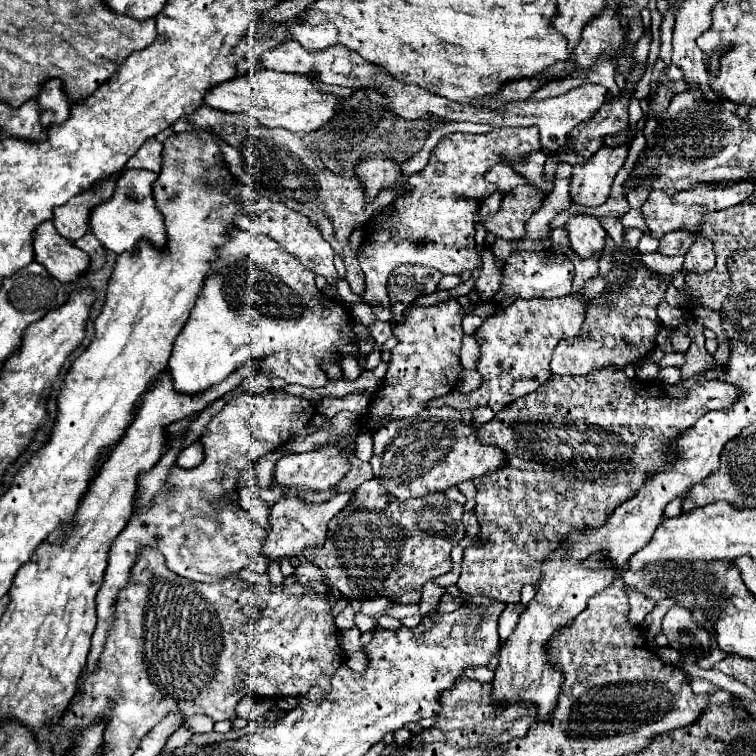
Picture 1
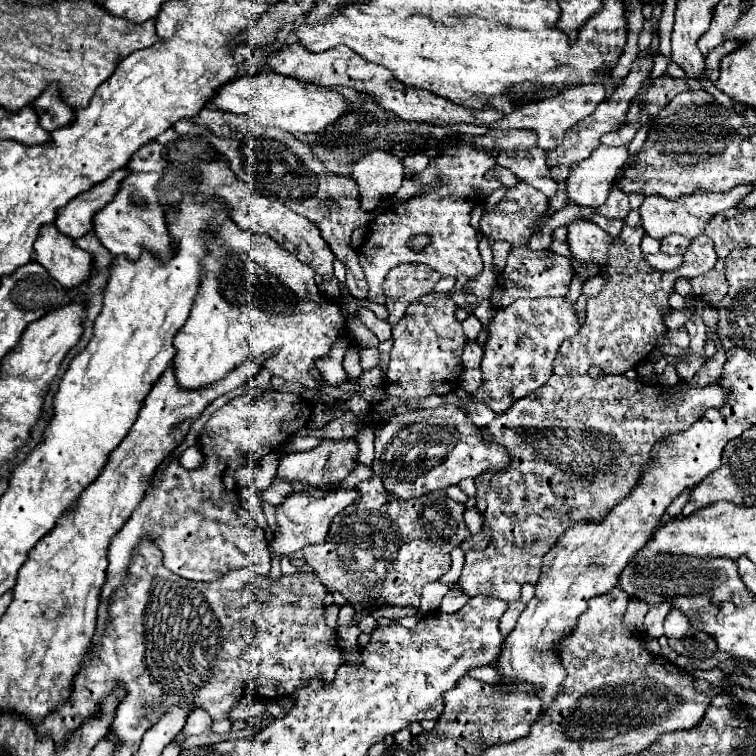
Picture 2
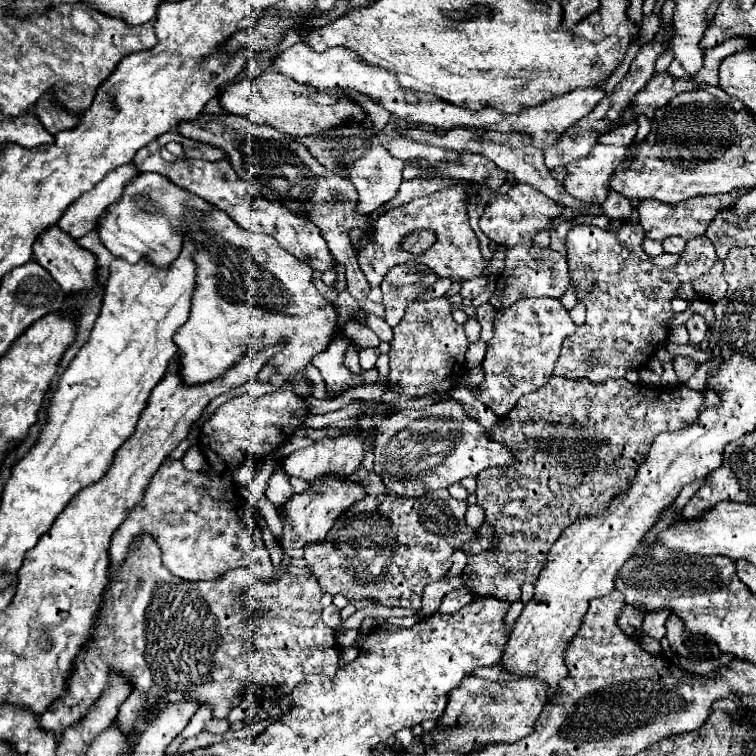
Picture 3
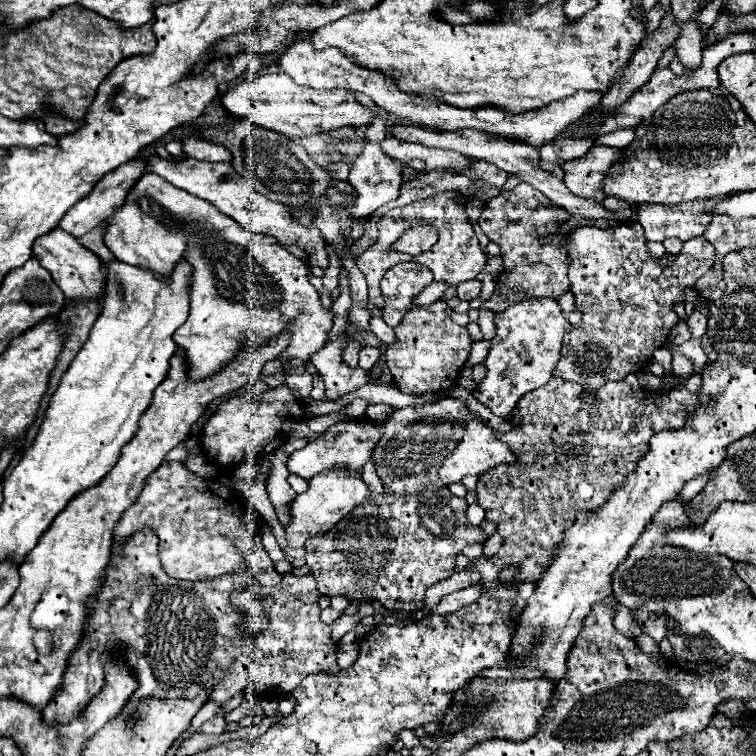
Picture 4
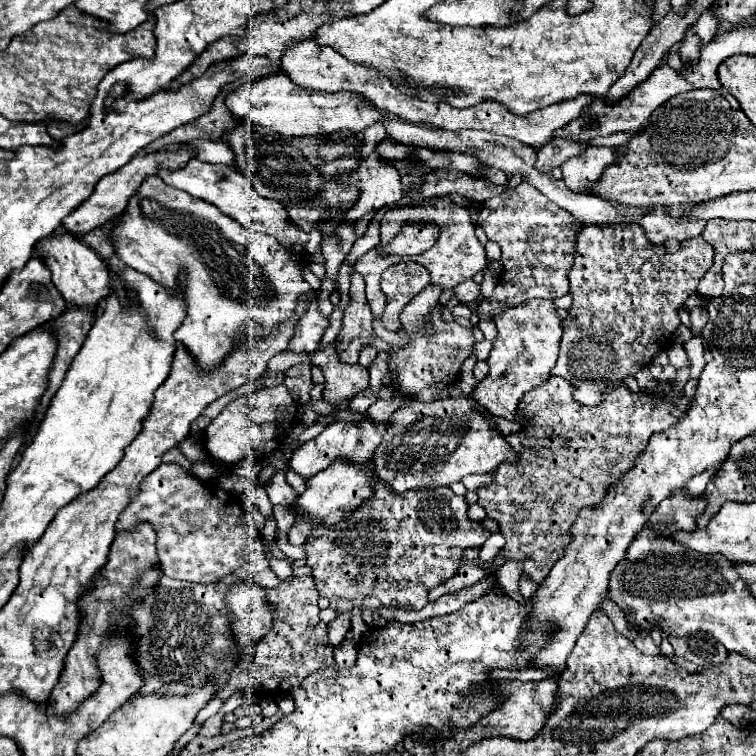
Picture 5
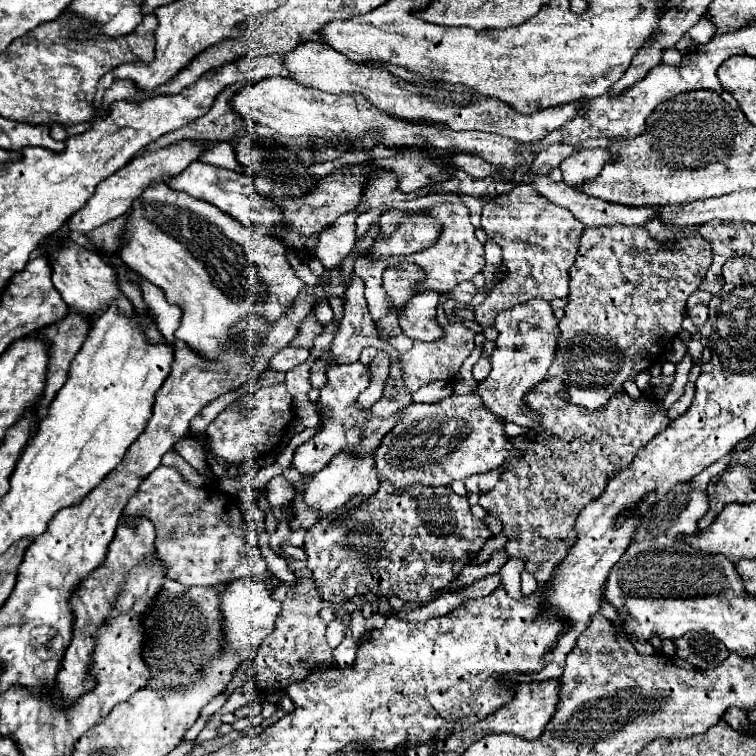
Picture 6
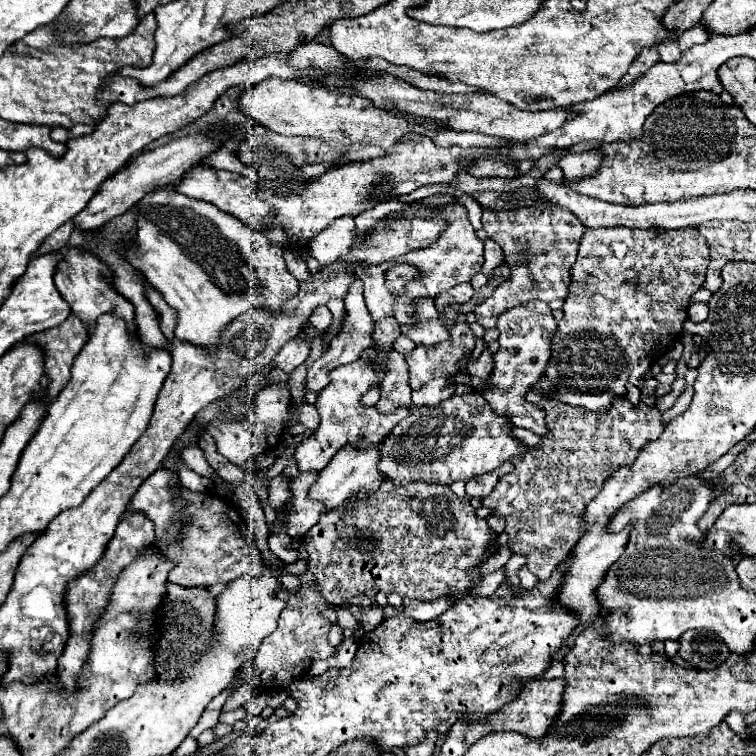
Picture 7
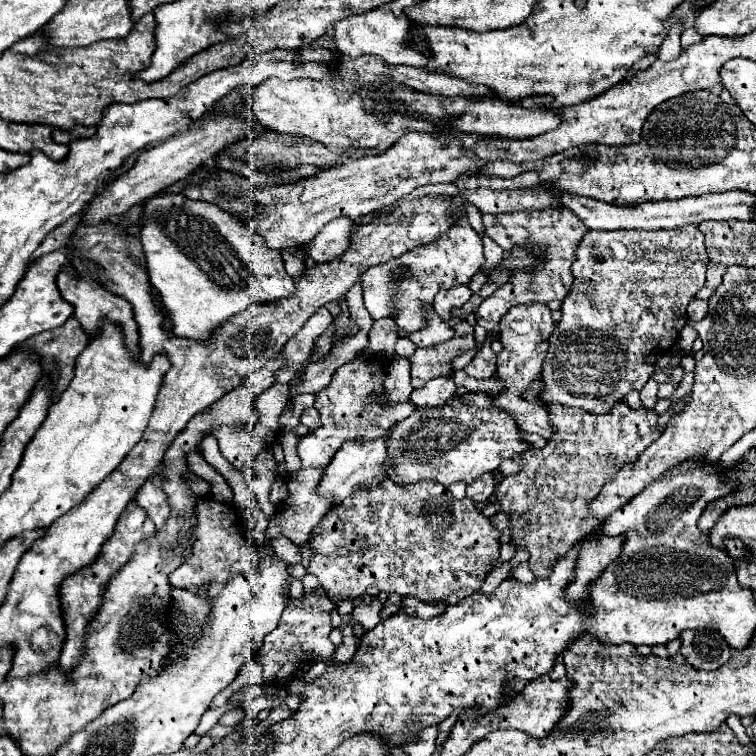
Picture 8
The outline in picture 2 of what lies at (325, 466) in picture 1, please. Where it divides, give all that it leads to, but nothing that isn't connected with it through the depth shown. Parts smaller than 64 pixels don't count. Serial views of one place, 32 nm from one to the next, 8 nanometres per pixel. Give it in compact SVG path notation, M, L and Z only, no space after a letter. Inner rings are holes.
M324 440L320 446L308 450L308 452L298 452L298 454L284 454L278 462L278 478L290 484L306 484L310 488L320 488L328 490L332 484L338 484L348 476L348 472L354 466L354 460L358 456L358 444L356 440Z

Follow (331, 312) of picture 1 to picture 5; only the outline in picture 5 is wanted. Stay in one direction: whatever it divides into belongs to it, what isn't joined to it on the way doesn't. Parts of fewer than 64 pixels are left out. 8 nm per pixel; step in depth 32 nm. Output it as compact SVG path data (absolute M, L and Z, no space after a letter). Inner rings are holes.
M148 176L140 184L140 190L130 198L128 208L124 208L124 212L114 220L118 224L110 234L110 242L116 256L126 266L148 274L152 280L162 282L168 290L176 288L176 274L182 268L188 272L182 288L188 302L188 316L182 326L174 332L174 338L176 342L186 346L188 354L198 366L198 372L210 372L212 368L218 368L218 364L222 364L226 356L230 356L238 330L244 324L256 322L262 332L272 334L280 326L280 320L288 320L294 314L296 304L302 298L308 298L308 310L304 312L304 316L300 316L288 350L308 356L320 348L322 336L330 326L330 318L326 318L318 310L316 290L302 276L304 266L296 262L292 254L284 250L274 236L246 230L242 224L236 224L234 218L222 214L216 206L204 200L196 200L194 196L188 196L188 192L180 192L178 188L168 186L160 176Z

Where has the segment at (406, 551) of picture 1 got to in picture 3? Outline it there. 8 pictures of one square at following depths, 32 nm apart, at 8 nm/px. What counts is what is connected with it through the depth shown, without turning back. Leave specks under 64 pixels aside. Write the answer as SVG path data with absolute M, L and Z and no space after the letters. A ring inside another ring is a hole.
M370 476L362 480L366 490L364 500L356 506L348 508L344 516L336 520L324 542L306 546L306 564L318 578L318 584L328 594L342 594L350 602L354 600L378 600L384 606L404 606L420 610L424 587L430 582L442 580L450 570L452 552L461 549L466 540L472 539L472 528L464 522L466 502L454 500L448 490L426 492L418 498L400 498L396 494L388 494L380 482L380 478Z

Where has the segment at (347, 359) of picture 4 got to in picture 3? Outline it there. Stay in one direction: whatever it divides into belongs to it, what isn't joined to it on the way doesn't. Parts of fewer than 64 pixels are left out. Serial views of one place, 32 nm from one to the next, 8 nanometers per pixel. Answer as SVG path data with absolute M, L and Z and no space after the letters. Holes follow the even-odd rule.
M350 344L348 350L346 350L346 356L344 356L344 366L350 370L350 372L362 372L360 364L358 364L358 346L356 344Z

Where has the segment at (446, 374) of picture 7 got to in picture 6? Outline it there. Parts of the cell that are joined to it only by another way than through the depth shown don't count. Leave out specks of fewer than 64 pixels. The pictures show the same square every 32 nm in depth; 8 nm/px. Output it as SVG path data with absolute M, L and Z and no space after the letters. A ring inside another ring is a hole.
M460 322L454 324L442 324L442 332L444 336L432 342L422 342L416 340L414 346L406 352L400 354L400 364L402 364L402 380L404 386L410 392L420 390L422 386L434 382L434 380L444 380L444 382L454 382L456 374L462 366L462 362L472 354L474 350L474 332L466 326L462 326Z

